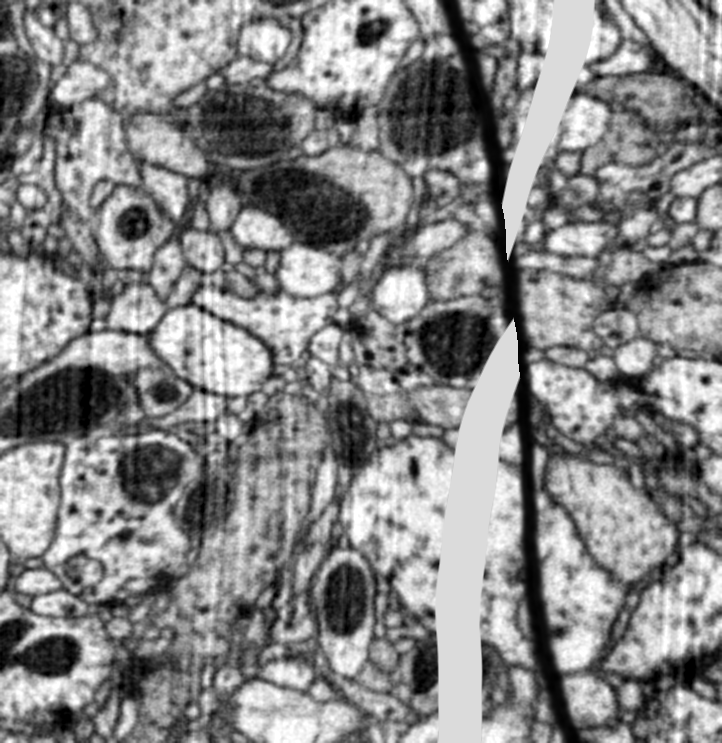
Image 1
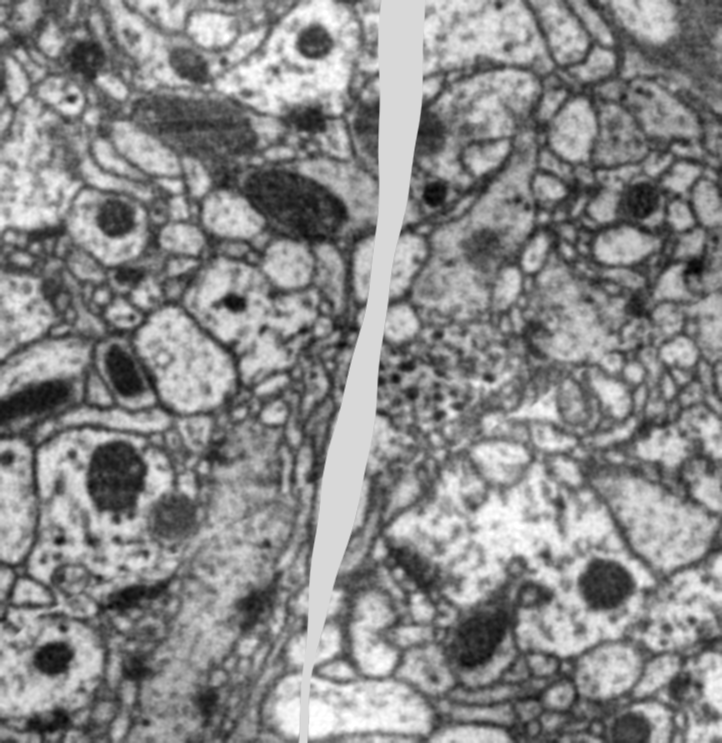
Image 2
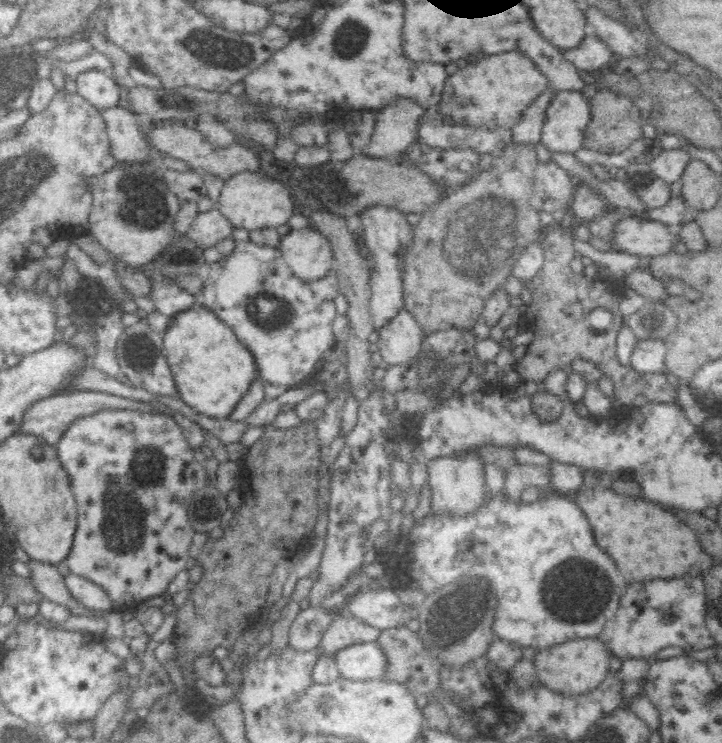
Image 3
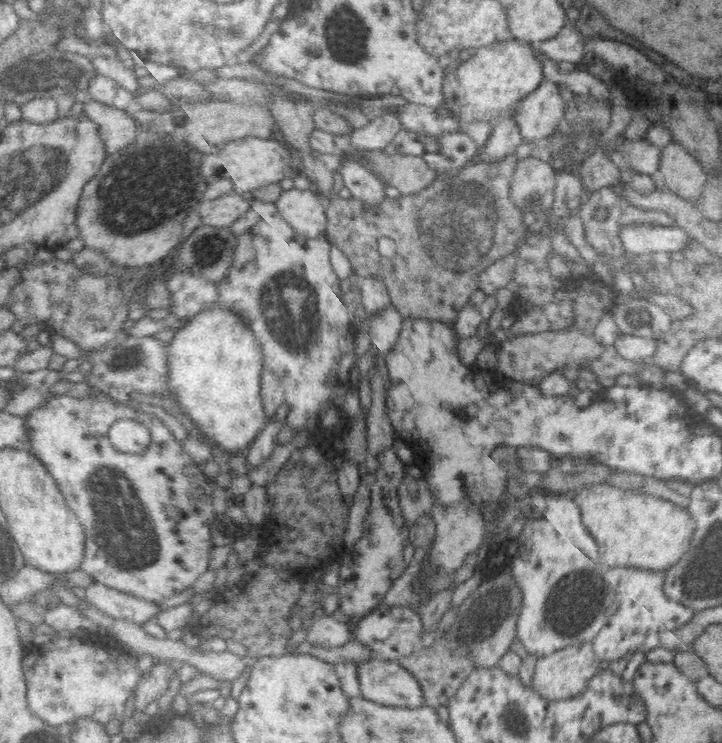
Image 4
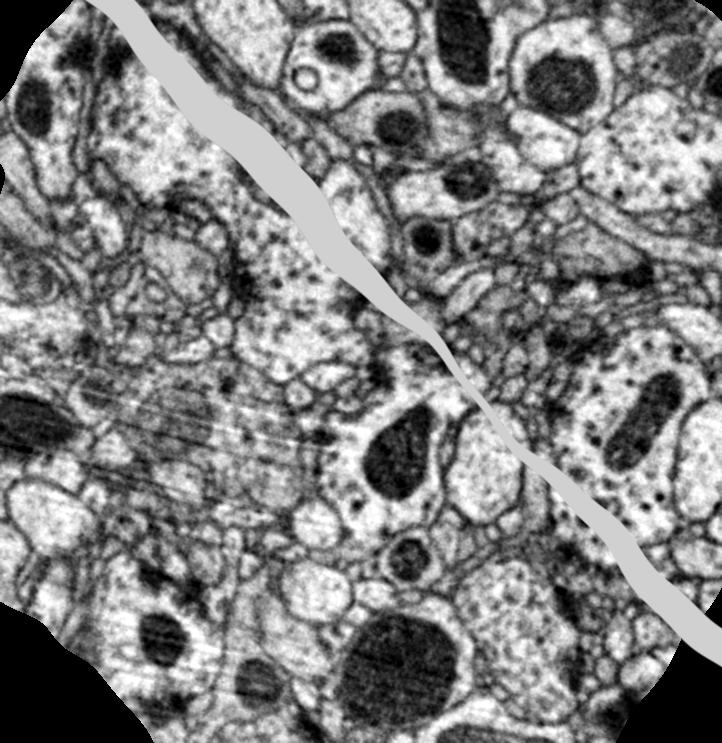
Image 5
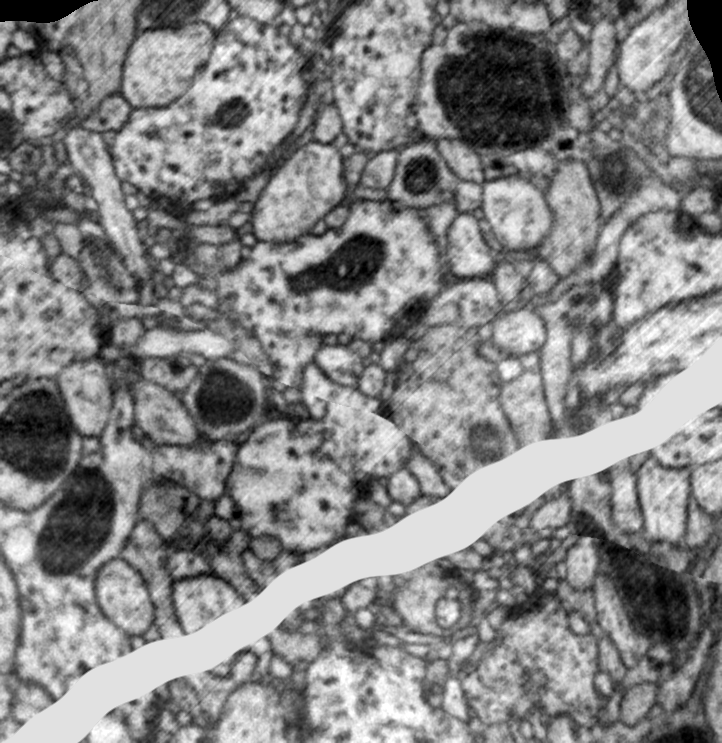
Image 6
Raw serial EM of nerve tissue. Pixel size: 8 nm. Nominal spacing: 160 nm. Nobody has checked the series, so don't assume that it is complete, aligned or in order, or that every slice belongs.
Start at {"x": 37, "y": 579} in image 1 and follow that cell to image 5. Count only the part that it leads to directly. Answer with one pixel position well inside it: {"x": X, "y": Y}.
{"x": 702, "y": 329}

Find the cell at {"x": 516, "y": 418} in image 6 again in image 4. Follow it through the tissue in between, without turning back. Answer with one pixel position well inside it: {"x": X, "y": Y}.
{"x": 407, "y": 173}

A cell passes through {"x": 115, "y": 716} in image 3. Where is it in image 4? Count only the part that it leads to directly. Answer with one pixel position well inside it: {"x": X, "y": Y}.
{"x": 152, "y": 687}

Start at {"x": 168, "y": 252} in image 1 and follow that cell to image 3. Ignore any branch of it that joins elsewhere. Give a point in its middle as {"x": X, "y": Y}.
{"x": 168, "y": 298}

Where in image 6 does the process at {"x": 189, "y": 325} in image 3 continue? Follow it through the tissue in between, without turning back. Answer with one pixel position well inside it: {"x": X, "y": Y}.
{"x": 308, "y": 185}

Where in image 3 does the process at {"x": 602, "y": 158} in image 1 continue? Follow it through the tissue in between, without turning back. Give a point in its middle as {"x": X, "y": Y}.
{"x": 616, "y": 122}

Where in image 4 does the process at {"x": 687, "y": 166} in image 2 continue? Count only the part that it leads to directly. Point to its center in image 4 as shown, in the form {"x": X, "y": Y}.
{"x": 642, "y": 156}

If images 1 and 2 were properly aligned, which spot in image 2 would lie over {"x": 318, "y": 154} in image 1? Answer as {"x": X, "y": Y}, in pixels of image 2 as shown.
{"x": 282, "y": 157}

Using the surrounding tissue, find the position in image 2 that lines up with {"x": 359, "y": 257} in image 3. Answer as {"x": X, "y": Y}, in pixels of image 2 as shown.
{"x": 337, "y": 263}

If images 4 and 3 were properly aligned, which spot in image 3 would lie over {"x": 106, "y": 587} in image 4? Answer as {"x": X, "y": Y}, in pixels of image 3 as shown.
{"x": 94, "y": 578}

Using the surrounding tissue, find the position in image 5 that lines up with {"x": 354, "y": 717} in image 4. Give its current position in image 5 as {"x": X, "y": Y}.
{"x": 600, "y": 120}

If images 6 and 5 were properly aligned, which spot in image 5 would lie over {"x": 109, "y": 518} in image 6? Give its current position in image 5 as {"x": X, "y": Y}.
{"x": 444, "y": 79}

